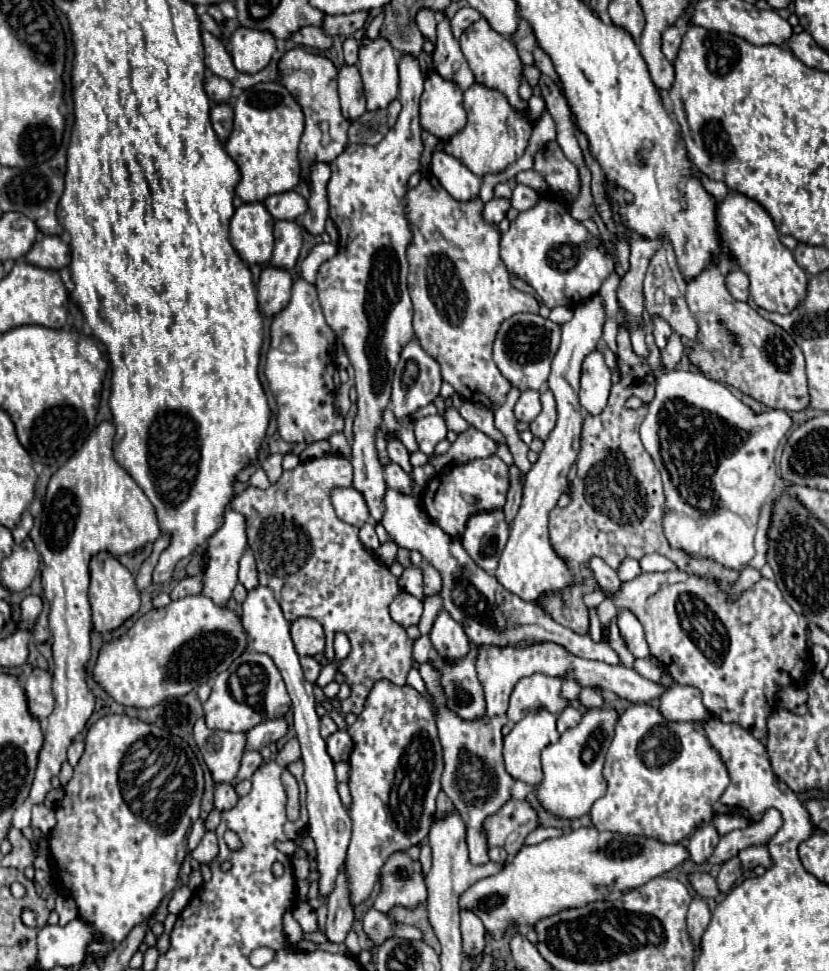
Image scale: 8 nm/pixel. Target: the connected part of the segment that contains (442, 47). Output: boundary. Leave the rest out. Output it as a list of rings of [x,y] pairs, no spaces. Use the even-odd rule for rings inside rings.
[[[442,19],[438,23],[438,41],[432,53],[432,61],[436,73],[440,73],[440,77],[448,77],[448,81],[456,81],[456,85],[460,85],[460,91],[466,91],[474,83],[474,75],[460,51],[460,45],[452,37],[448,19]]]

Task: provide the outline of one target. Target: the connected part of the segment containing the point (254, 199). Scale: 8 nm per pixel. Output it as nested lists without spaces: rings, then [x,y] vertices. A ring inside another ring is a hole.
[[[258,83],[238,95],[232,107],[234,131],[226,141],[226,153],[242,173],[236,195],[244,203],[258,203],[270,195],[294,189],[300,181],[298,145],[304,131],[304,113],[292,93],[280,83]]]

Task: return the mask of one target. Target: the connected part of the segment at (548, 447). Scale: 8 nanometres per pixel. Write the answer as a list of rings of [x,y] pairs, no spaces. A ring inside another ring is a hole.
[[[592,295],[586,301],[578,303],[574,309],[574,317],[562,325],[562,341],[556,357],[552,359],[552,373],[548,377],[548,389],[552,391],[556,405],[558,405],[558,421],[550,437],[544,441],[544,449],[538,461],[532,465],[530,473],[526,475],[524,497],[520,511],[510,525],[510,539],[506,549],[502,551],[496,579],[512,593],[522,597],[524,601],[536,601],[546,591],[564,589],[572,585],[572,575],[564,561],[554,553],[548,541],[548,513],[556,507],[560,495],[568,489],[568,471],[578,457],[580,451],[580,433],[582,433],[582,411],[578,403],[580,391],[580,373],[584,357],[598,349],[598,341],[602,339],[604,329],[604,303],[600,295]]]

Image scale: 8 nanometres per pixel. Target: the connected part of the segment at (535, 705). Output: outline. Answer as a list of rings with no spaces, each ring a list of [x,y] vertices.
[[[534,673],[530,677],[520,679],[510,695],[510,707],[506,711],[508,719],[516,723],[528,711],[536,709],[548,709],[550,713],[560,715],[568,705],[580,709],[580,713],[586,713],[586,705],[582,705],[578,699],[566,699],[562,695],[562,683],[562,677],[548,677],[542,673]]]

